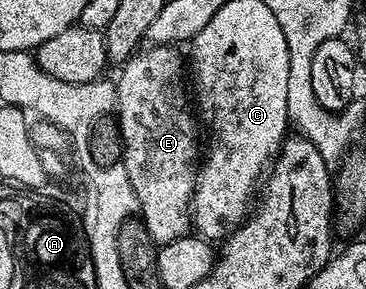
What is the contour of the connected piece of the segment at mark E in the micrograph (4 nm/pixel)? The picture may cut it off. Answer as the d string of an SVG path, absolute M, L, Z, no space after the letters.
M150 45L139 48L138 52L121 66L122 74L119 75L118 81L116 80L116 113L118 111L116 131L122 137L121 164L126 165L124 174L130 180L132 191L138 197L140 219L146 225L148 235L154 240L154 244L159 247L191 232L192 210L196 205L196 190L200 180L198 166L200 125L196 120L191 98L188 96L188 77L187 74L186 77L182 74L182 57L178 51L173 45Z

